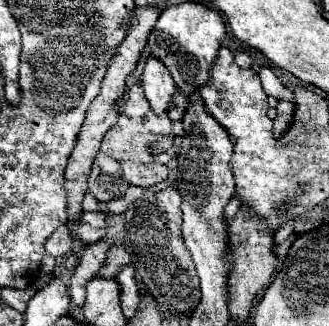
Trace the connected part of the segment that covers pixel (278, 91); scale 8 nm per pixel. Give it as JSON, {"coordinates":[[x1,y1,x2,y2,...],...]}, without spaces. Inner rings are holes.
{"coordinates":[[262,67,258,75,260,75,260,81,262,81,262,87,264,87,266,95,276,97,276,99,286,99,286,101,294,103,294,93,280,83,280,79,274,75,274,71,270,67]]}

